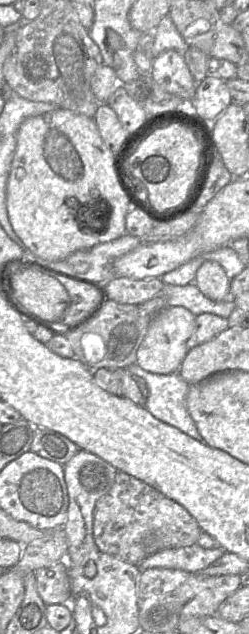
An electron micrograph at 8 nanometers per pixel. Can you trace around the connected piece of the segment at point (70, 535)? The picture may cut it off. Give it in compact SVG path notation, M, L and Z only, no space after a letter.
M81 449L63 466L69 506L62 528L68 544L66 563L71 586L71 577L84 575L93 578L96 575L95 561L100 551L93 537L94 509L96 502L111 489L118 470L102 458Z

